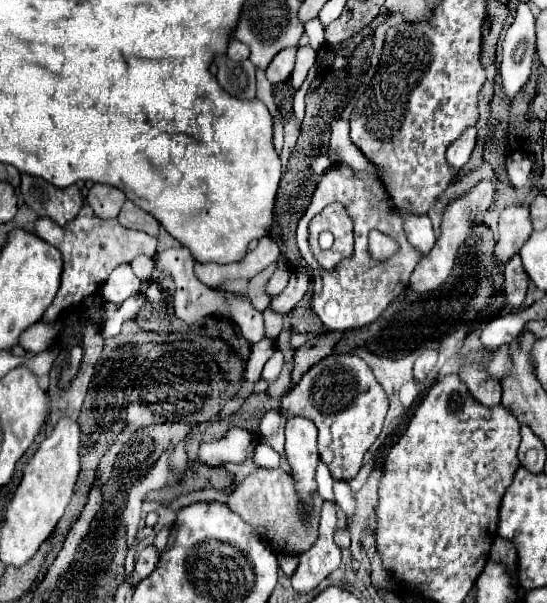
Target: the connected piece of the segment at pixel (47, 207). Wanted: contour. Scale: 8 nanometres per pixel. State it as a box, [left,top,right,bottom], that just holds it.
[20,174,84,226]

